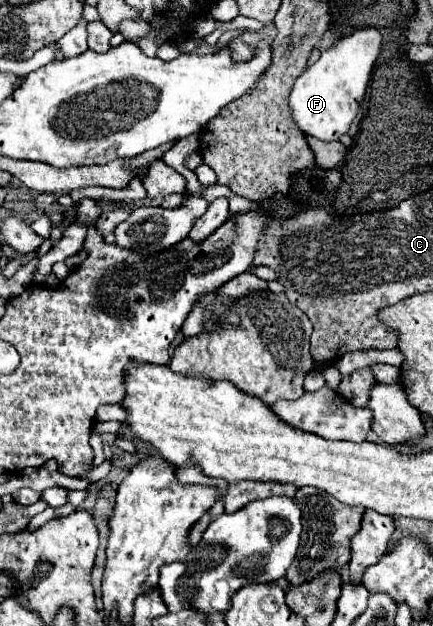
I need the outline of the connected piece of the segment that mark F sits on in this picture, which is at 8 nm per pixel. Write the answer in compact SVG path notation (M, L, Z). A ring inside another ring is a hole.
M357 28L353 34L339 38L331 48L321 52L321 58L309 66L293 84L289 106L295 124L303 134L319 140L339 140L359 112L359 104L367 92L373 66L381 54L383 36L377 28Z

